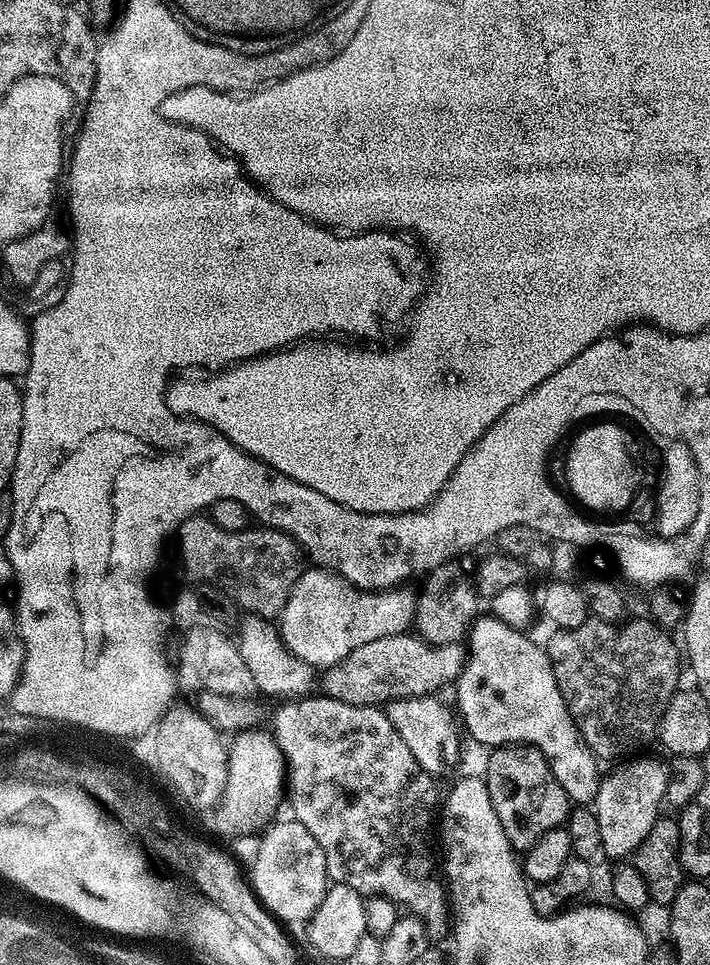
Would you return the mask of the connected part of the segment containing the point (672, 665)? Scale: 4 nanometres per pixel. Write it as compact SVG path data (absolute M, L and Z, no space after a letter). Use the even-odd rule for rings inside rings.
M589 618L580 628L553 631L553 636L549 638L548 644L546 643L558 690L586 746L601 761L616 762L621 758L631 758L643 753L647 749L644 747L651 740L653 743L657 739L662 714L672 695L681 687L682 652L677 641L675 644L668 637L671 635L651 619L630 620L611 624L605 620Z

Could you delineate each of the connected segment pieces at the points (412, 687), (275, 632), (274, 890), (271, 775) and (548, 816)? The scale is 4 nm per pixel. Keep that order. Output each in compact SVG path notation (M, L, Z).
M407 631L366 642L366 646L358 646L346 658L342 658L342 662L323 669L323 695L347 704L373 706L384 706L393 700L405 700L417 695L415 639L417 637Z
M251 614L243 617L240 624L240 636L238 643L242 662L246 662L250 674L254 677L257 693L265 692L268 696L284 696L285 701L294 700L313 695L318 688L317 669L311 668L306 662L302 662L280 640L280 629L271 619L254 616Z
M295 818L287 819L277 819L263 833L265 836L257 846L256 857L252 860L250 883L261 904L277 920L285 925L303 925L314 914L314 910L322 906L322 898L326 898L330 883L326 870L326 854L322 854L322 846L314 842L314 834L310 834L310 830L302 826L302 822Z
M255 726L246 732L235 733L227 745L226 786L219 804L214 809L216 828L224 836L248 836L260 827L263 829L277 815L275 812L280 808L280 799L285 799L284 755L271 731L264 729L263 732L261 728Z
M515 743L493 748L487 753L488 769L482 772L494 802L494 814L506 830L506 838L513 849L527 850L535 846L550 830L561 827L570 815L570 801L566 790L554 778L544 755L531 744Z

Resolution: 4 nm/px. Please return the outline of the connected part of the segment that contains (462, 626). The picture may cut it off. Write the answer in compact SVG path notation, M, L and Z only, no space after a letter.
M468 558L455 559L438 566L423 581L424 589L419 589L414 628L421 637L424 635L429 640L427 642L429 645L454 644L463 641L467 637L468 629L477 619L478 593L473 577L470 575L474 568L474 564L470 561L471 559Z

